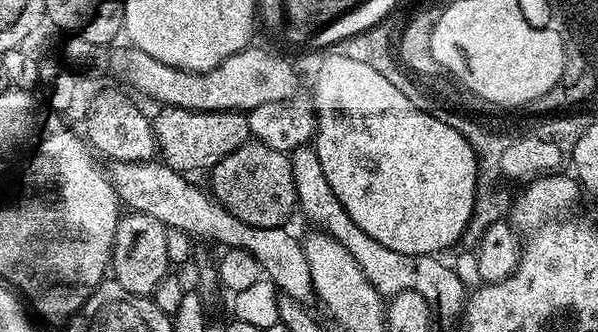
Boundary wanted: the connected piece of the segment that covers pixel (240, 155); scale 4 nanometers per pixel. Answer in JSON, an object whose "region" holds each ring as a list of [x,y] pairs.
{"region":[[[247,142],[224,157],[209,176],[208,188],[214,199],[240,218],[240,222],[248,222],[248,226],[281,228],[287,223],[286,219],[296,212],[298,195],[290,157],[280,150],[272,150],[272,146]]]}

